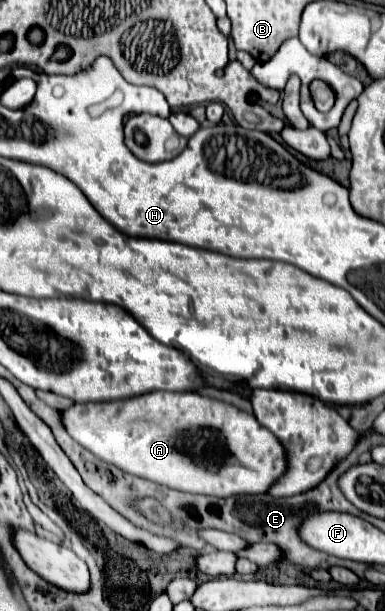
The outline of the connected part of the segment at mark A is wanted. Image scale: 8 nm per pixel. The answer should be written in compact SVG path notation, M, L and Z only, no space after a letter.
M151 391L121 401L75 403L61 411L61 421L71 439L99 459L177 491L213 497L267 493L269 483L285 471L281 443L251 413L195 391Z

